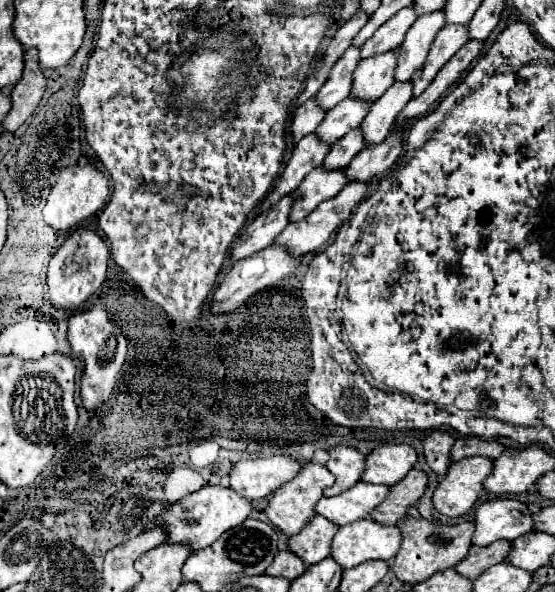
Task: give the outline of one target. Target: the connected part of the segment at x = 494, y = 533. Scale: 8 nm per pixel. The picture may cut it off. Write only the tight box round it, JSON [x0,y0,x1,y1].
[472,498,532,546]

